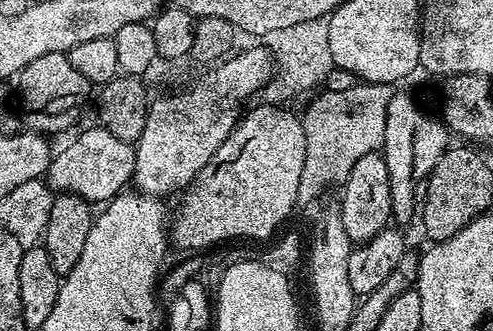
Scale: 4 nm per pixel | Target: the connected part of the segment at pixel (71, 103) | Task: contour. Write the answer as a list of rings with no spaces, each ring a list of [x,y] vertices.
[[[51,53],[42,55],[42,59],[34,59],[18,74],[18,109],[29,130],[33,133],[53,135],[68,129],[80,117],[80,112],[88,105],[94,86],[70,63],[67,53]]]

